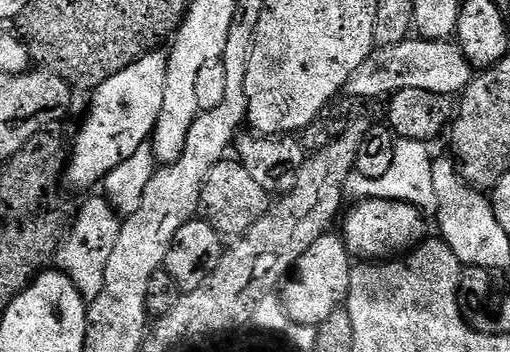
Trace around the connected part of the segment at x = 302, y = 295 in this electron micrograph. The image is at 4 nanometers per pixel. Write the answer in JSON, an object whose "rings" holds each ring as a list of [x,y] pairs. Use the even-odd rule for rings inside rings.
{"rings":[[[335,234],[320,236],[298,258],[295,271],[288,281],[290,284],[286,283],[280,289],[279,296],[288,309],[290,319],[303,327],[317,328],[326,323],[330,319],[329,315],[344,305],[345,297],[349,294],[350,267],[351,257],[344,241]]]}

